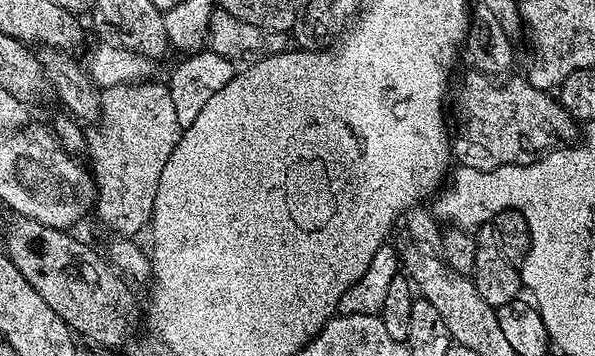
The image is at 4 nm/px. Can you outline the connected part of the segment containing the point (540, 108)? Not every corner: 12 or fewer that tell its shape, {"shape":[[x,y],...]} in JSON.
{"shape":[[467,71],[453,157],[489,171],[567,143],[577,122],[522,76]]}

